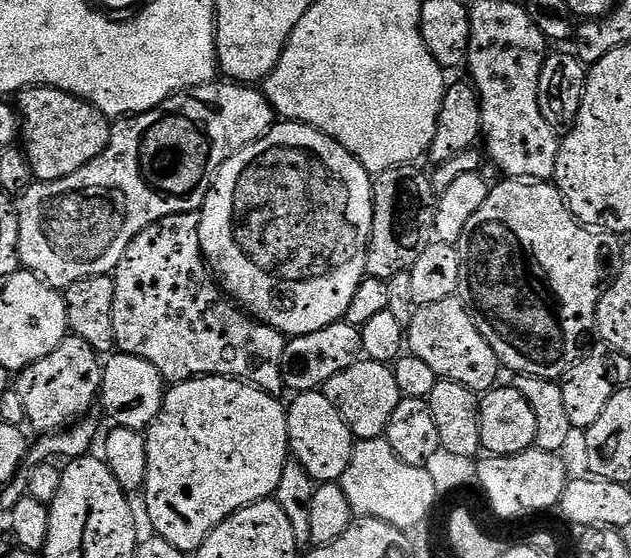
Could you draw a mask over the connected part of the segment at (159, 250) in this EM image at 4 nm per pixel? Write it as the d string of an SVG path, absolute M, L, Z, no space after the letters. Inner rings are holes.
M192 211L163 217L155 225L143 229L143 233L127 245L127 253L123 253L119 265L111 272L115 285L116 350L145 358L169 385L199 379L203 375L223 375L226 379L251 383L269 395L280 396L286 390L281 368L286 336L254 319L227 298L226 292L215 282L201 252L200 224L200 214Z

